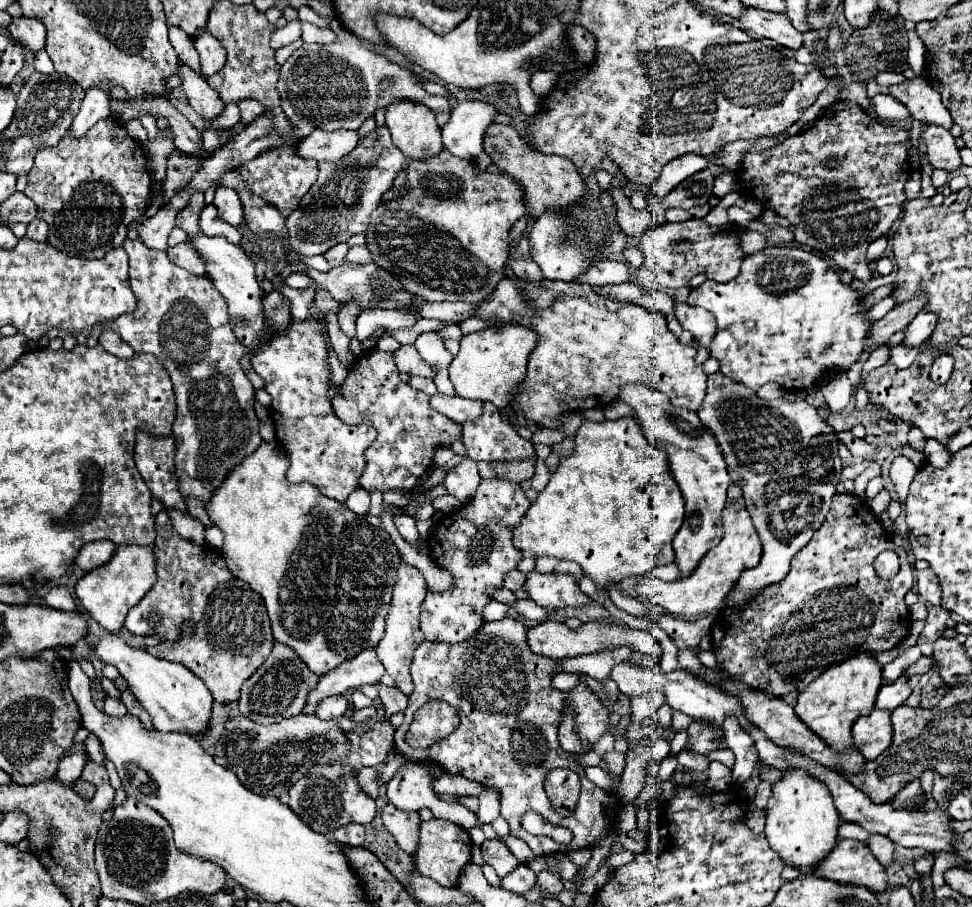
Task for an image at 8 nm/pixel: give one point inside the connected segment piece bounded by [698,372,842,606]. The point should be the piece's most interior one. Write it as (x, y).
(785, 457)

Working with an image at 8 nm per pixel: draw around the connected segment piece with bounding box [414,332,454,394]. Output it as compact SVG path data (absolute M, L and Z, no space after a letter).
M436 332L420 334L414 342L418 354L434 368L434 384L444 394L454 394L454 386L448 378L448 366L452 362L452 354L446 350L442 338Z

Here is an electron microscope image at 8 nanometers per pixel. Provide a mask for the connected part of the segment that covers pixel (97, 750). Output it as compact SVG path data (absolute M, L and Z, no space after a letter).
M92 734L86 738L84 746L86 746L86 752L88 752L90 760L94 760L94 762L100 764L100 766L104 766L104 752L102 752L102 746L100 746L100 742L96 742L96 738L92 738Z

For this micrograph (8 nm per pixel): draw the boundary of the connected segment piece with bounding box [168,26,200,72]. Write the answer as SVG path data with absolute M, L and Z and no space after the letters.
M168 26L168 34L170 34L170 42L172 42L180 62L184 62L190 68L194 68L196 72L200 72L200 62L198 62L198 54L194 48L194 40L188 38L188 34L184 34L184 30L180 30L178 26Z

